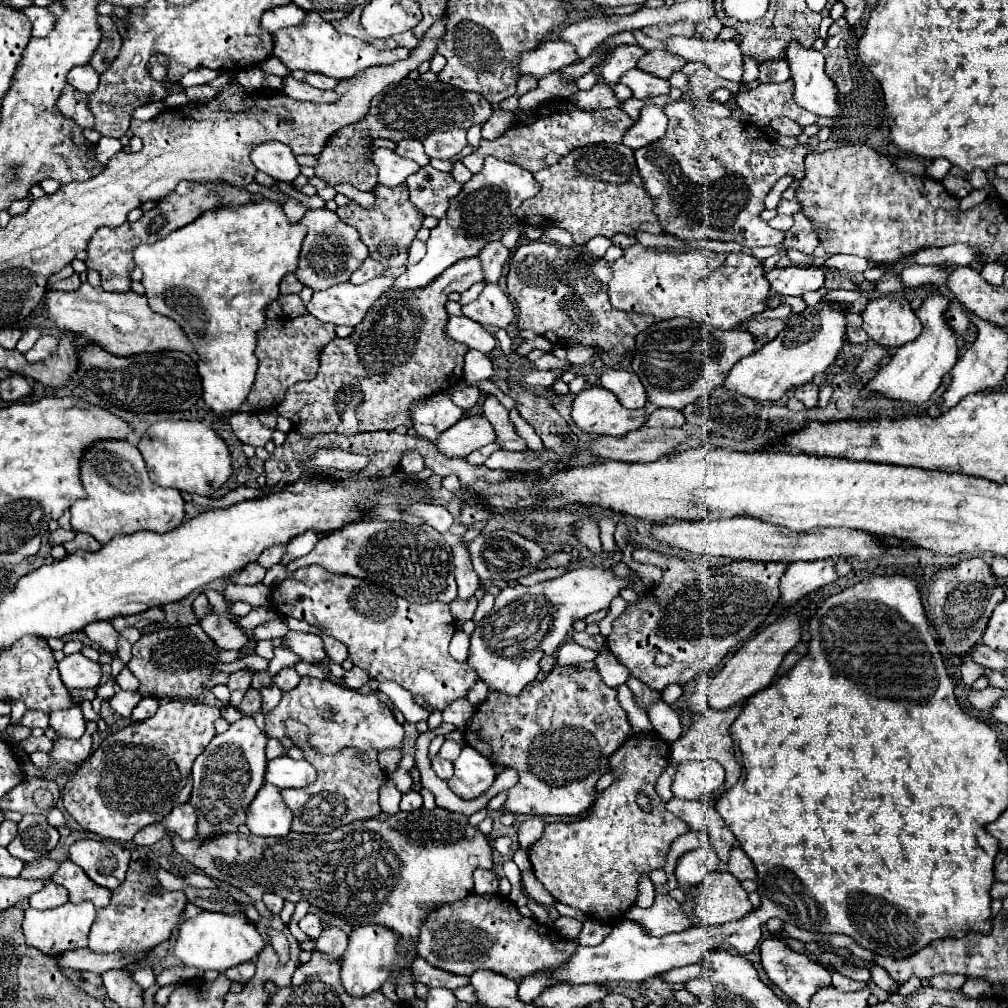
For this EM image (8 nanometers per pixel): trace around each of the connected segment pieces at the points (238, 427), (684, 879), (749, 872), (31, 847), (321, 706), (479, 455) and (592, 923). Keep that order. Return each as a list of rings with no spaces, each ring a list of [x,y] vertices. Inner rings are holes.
[[[247,412],[233,414],[229,418],[229,424],[231,424],[233,434],[243,444],[251,444],[251,446],[265,446],[265,442],[269,442],[269,438],[273,434],[273,430],[265,428],[255,414],[247,414]]]
[[[703,838],[701,846],[685,852],[677,860],[675,876],[681,886],[697,886],[697,882],[703,880],[709,872],[715,872],[717,866],[719,866],[719,856],[713,850],[709,838]]]
[[[733,848],[729,854],[729,862],[727,862],[731,874],[737,880],[755,880],[755,866],[751,862],[751,858],[747,858],[747,854],[741,848]]]
[[[27,814],[19,822],[19,832],[15,840],[9,842],[7,850],[13,856],[21,858],[25,864],[29,864],[39,858],[47,858],[57,844],[59,844],[59,832],[53,826],[49,826],[47,816]]]
[[[301,678],[301,682],[289,690],[283,692],[281,702],[273,708],[271,714],[265,716],[265,734],[269,738],[285,738],[285,720],[295,718],[309,726],[309,742],[315,750],[323,754],[335,754],[337,750],[351,746],[359,752],[375,748],[375,750],[387,750],[387,748],[401,748],[403,746],[403,726],[395,720],[387,704],[383,704],[377,696],[365,696],[353,690],[347,690],[331,680],[317,680],[317,678]]]
[[[489,444],[487,448],[483,448],[483,450],[477,450],[477,452],[471,452],[469,456],[467,456],[467,460],[471,462],[471,464],[483,464],[485,460],[487,460],[487,454],[491,454],[493,450],[497,450],[499,446],[497,444]]]
[[[587,918],[583,922],[583,930],[581,934],[577,936],[577,944],[579,946],[597,946],[603,942],[603,938],[611,932],[611,926],[609,924],[603,924],[599,920],[593,920],[593,918]]]

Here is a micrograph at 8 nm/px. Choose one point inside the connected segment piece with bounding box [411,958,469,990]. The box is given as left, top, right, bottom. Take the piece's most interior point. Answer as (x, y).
(422, 972)

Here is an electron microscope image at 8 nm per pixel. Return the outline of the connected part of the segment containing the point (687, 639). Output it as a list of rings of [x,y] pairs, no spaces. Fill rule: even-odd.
[[[635,550],[633,558],[637,562],[655,564],[663,568],[661,586],[653,592],[645,594],[641,602],[629,604],[625,614],[613,622],[613,632],[607,636],[607,646],[611,654],[631,670],[631,674],[647,684],[653,690],[663,690],[667,684],[685,684],[699,672],[707,672],[715,668],[731,648],[745,642],[745,638],[759,626],[759,622],[771,612],[771,608],[779,602],[779,580],[787,570],[785,562],[731,562],[721,568],[707,568],[689,560],[667,558],[657,554],[655,550]],[[657,654],[667,654],[669,662],[665,666],[657,666]]]

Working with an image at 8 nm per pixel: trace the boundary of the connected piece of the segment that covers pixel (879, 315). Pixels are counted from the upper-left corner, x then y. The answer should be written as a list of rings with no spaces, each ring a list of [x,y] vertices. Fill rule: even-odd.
[[[903,296],[873,298],[861,316],[869,338],[885,348],[901,348],[921,334],[921,322]]]

